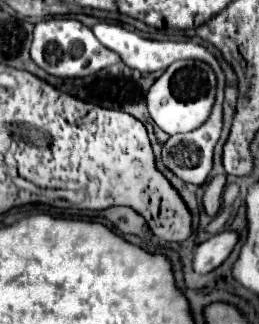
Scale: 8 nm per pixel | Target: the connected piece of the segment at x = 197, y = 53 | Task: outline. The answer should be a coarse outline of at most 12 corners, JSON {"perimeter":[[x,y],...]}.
{"perimeter":[[110,23],[92,33],[138,71],[164,71],[178,59],[216,61],[191,40],[143,39]]}

